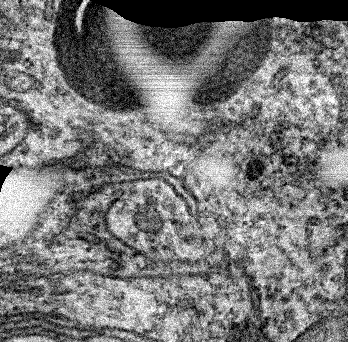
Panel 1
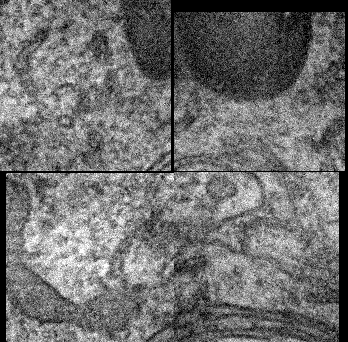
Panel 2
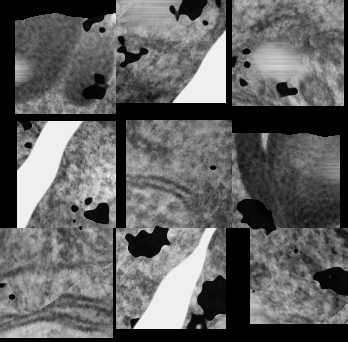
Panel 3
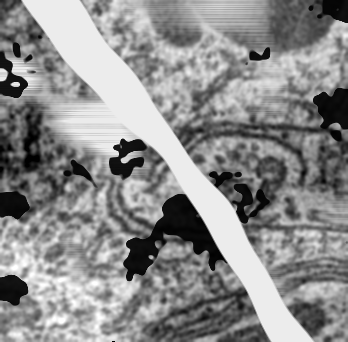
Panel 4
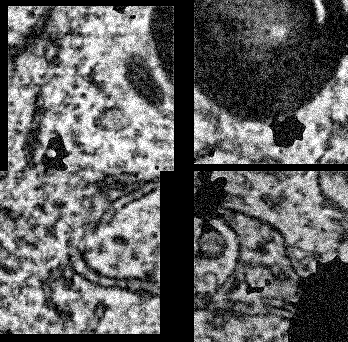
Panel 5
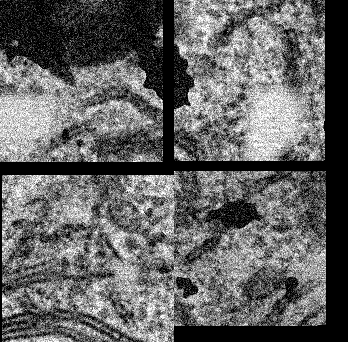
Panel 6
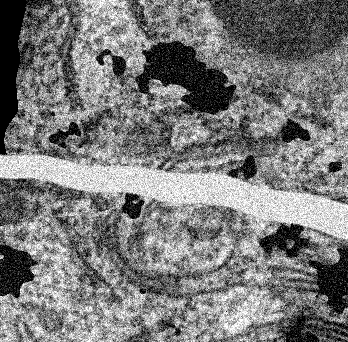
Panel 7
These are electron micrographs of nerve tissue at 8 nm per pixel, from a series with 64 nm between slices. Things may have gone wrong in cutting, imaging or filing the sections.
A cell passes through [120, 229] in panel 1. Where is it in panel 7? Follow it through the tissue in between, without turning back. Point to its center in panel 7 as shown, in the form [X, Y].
[152, 234]

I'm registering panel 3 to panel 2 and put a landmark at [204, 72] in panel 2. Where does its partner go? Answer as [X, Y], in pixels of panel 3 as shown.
[37, 83]

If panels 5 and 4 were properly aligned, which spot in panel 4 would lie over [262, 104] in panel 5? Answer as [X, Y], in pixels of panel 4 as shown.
[276, 35]

